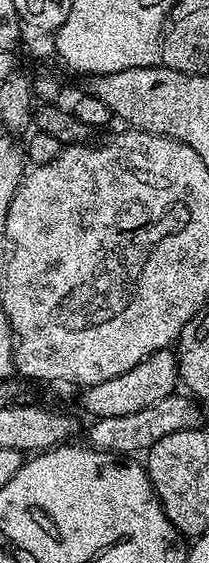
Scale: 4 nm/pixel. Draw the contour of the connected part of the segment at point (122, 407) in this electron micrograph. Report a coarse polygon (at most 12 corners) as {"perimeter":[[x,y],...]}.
{"perimeter":[[170,348],[86,386],[92,418],[137,415],[176,392]]}

